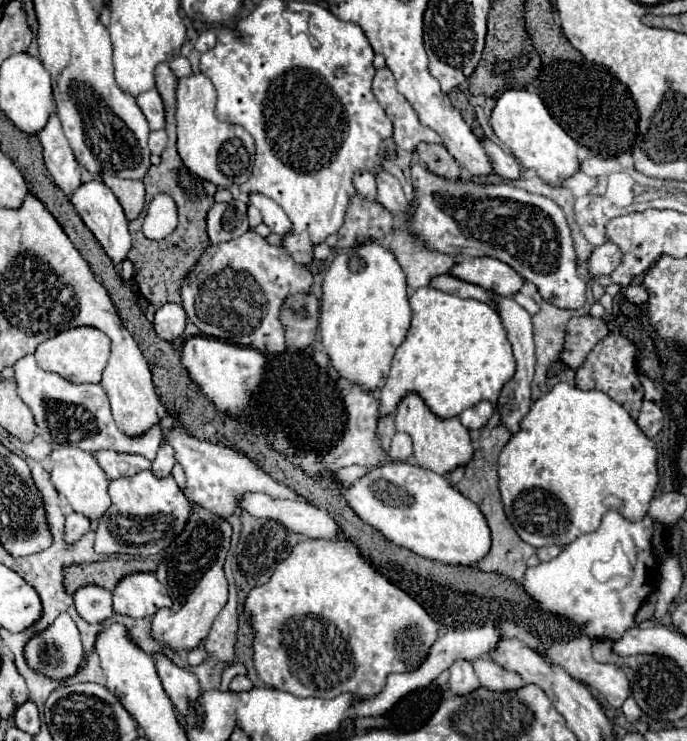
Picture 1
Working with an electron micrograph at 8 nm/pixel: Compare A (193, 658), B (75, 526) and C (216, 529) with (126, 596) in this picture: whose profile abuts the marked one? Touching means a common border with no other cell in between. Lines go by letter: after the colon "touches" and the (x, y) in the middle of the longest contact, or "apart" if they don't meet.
A: apart
B: apart
C: touches (167, 593)

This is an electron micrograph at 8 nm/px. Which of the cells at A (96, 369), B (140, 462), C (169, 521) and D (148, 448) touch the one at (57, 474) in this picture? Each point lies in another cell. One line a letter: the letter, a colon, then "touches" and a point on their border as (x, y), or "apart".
A: apart
B: touches (101, 467)
C: touches (110, 501)
D: touches (77, 447)

